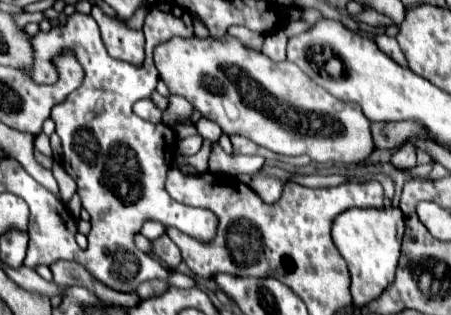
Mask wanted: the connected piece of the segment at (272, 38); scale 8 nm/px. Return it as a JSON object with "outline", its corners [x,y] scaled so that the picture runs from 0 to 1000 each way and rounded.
{"outline":[[[625,98],[599,105],[585,124],[581,168],[590,168],[603,194],[630,194],[634,187],[634,137],[639,137],[639,117]]]}

